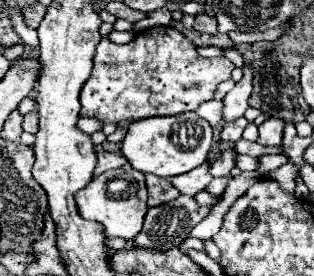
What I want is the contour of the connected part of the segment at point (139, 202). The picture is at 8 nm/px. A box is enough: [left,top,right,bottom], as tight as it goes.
[75,164,149,240]

